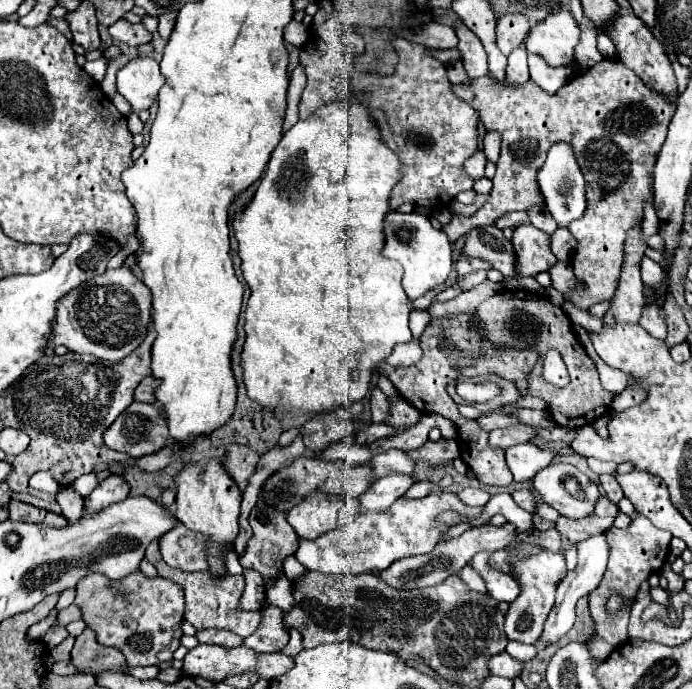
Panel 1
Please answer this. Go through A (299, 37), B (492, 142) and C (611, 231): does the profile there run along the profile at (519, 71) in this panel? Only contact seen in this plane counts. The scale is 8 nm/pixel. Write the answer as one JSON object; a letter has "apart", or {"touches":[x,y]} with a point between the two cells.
{"A":"apart","B":"apart","C":{"touches":[519,84]}}

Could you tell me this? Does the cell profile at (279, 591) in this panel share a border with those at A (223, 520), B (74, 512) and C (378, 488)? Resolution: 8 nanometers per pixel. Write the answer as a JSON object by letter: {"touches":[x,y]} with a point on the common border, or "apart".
{"A":"apart","B":"apart","C":"apart"}

